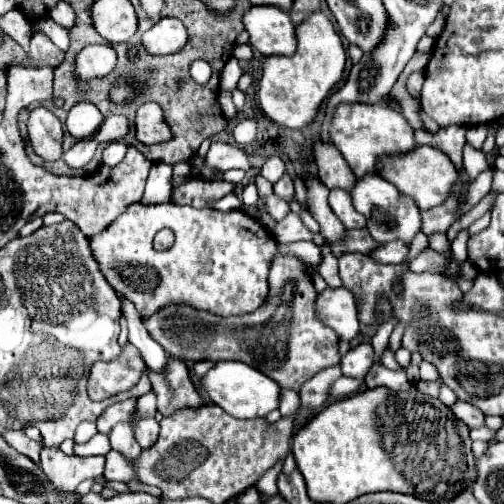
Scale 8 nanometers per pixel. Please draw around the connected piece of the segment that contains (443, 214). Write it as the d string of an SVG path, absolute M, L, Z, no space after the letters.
M458 173L456 187L452 187L445 202L429 210L422 210L421 229L428 236L432 233L447 233L450 226L458 219L458 195L462 189L462 173Z

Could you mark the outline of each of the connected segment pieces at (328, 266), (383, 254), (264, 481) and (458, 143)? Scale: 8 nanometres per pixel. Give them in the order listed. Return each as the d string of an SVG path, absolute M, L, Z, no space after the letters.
M328 245L322 247L322 257L324 257L324 261L322 261L318 273L324 277L324 281L326 281L330 287L340 287L342 281L340 281L340 277L338 277L338 259L332 255L332 251L330 251Z
M396 239L396 241L384 243L378 249L374 249L372 257L380 263L402 263L408 257L408 251L410 251L410 247L404 241Z
M278 461L274 467L270 468L257 482L257 490L265 495L277 494L277 478L282 471L282 467L283 461Z
M446 127L438 133L426 133L426 131L414 131L418 145L432 145L440 151L448 153L452 163L462 169L462 147L466 143L466 127Z

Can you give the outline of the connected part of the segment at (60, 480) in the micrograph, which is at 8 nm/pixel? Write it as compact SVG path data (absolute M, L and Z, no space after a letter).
M42 447L40 453L40 467L58 495L70 495L84 479L102 475L104 463L104 457L68 457L56 447Z

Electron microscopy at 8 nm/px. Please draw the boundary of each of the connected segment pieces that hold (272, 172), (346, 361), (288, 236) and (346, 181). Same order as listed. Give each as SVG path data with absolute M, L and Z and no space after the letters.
M274 155L274 157L266 159L266 163L264 163L264 167L260 169L260 173L262 173L270 183L276 183L276 181L286 173L286 169L284 169L282 159Z
M362 341L356 347L348 349L348 353L340 361L340 367L346 377L360 377L362 379L368 373L368 369L372 367L372 361L374 361L372 345L368 341Z
M290 213L286 219L278 221L276 225L276 237L278 241L282 243L292 243L292 241L300 241L300 239L306 239L306 241L314 241L318 247L322 247L326 243L326 239L322 235L312 235L298 219L298 215Z
M316 141L312 145L312 161L316 165L318 177L320 181L328 187L340 187L340 189L350 189L354 185L354 175L352 169L348 167L348 163L344 163L344 157L340 155L340 151L336 151L336 147L332 143L326 141Z

